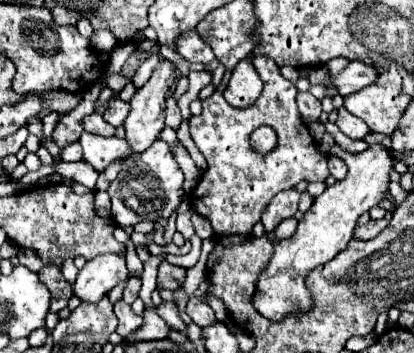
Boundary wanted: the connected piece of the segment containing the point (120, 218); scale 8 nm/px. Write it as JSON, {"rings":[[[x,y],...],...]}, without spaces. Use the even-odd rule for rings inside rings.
{"rings":[[[156,139],[150,149],[146,149],[140,155],[132,155],[128,161],[122,163],[120,175],[110,183],[110,199],[112,199],[112,217],[118,225],[136,225],[144,219],[158,221],[168,219],[182,199],[186,197],[186,191],[182,187],[184,175],[168,147],[162,139]]]}

